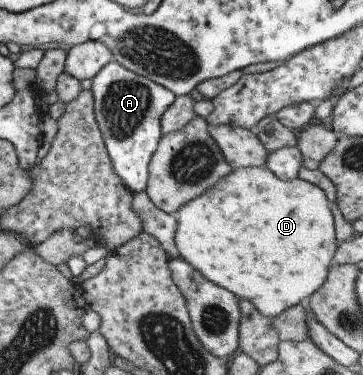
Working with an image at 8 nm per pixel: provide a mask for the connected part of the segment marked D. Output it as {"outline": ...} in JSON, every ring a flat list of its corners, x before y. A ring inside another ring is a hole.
{"outline":[[265,166,233,169,204,193,182,204,174,216,173,242,179,257,204,279,247,299,256,311,269,318,291,305,305,304,311,293,324,283,338,246,332,210,324,191,298,176,281,180]]}

